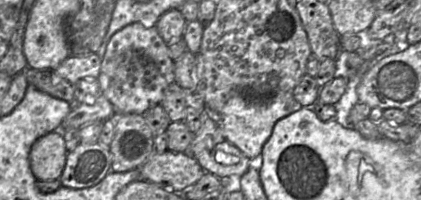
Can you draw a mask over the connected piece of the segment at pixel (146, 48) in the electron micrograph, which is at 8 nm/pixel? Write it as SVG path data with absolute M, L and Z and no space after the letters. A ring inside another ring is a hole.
M130 24L115 33L108 43L98 77L101 95L113 105L116 116L131 113L142 115L151 107L161 104L165 89L175 82L174 63L169 55L169 46L159 35L156 26Z

